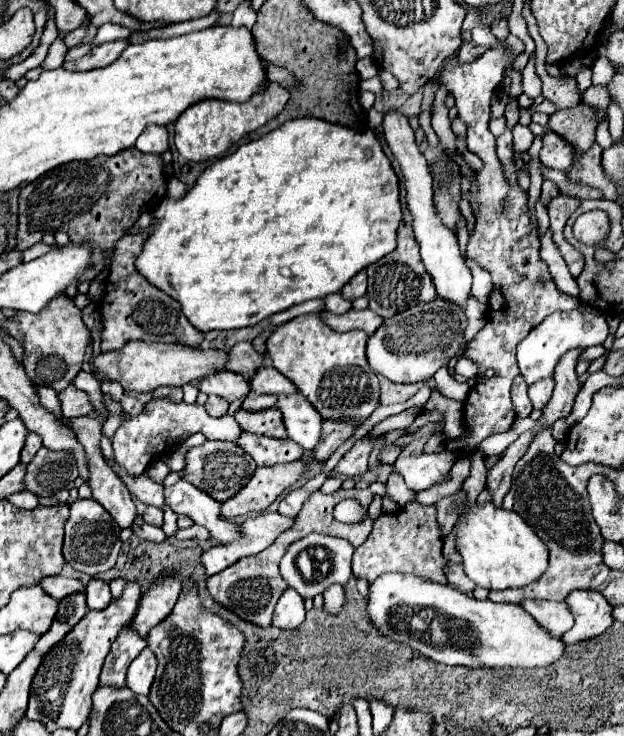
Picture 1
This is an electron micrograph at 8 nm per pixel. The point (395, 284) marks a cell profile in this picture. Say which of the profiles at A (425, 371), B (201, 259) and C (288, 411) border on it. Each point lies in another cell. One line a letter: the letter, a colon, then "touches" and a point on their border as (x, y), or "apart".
A: touches (409, 307)
B: touches (387, 253)
C: apart

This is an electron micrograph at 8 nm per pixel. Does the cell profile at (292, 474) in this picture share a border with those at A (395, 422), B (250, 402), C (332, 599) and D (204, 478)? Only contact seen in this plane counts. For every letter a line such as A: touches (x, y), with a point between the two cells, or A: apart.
A: apart
B: apart
C: apart
D: touches (242, 488)

